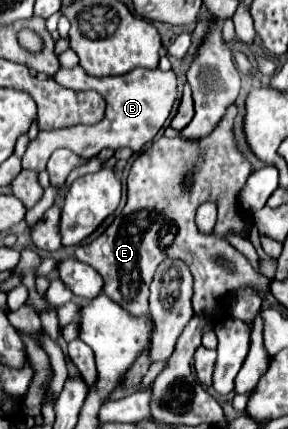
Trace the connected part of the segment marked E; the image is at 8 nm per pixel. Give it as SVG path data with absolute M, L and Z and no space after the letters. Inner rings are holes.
M231 104L219 126L215 126L215 132L205 140L191 142L181 134L155 140L131 166L123 214L115 218L97 240L81 246L85 258L79 260L87 262L103 276L103 294L111 296L111 300L121 304L127 312L145 314L149 310L149 284L157 266L167 256L181 258L189 264L195 278L193 310L197 314L205 312L221 318L221 298L243 284L259 286L261 296L265 298L267 282L261 282L249 260L227 240L231 232L249 238L249 224L239 204L239 194L251 176L253 166L243 156L233 136L235 118L237 106ZM209 200L217 200L217 224L211 234L201 234L195 224L195 212ZM223 262L229 262L231 266L223 266Z

